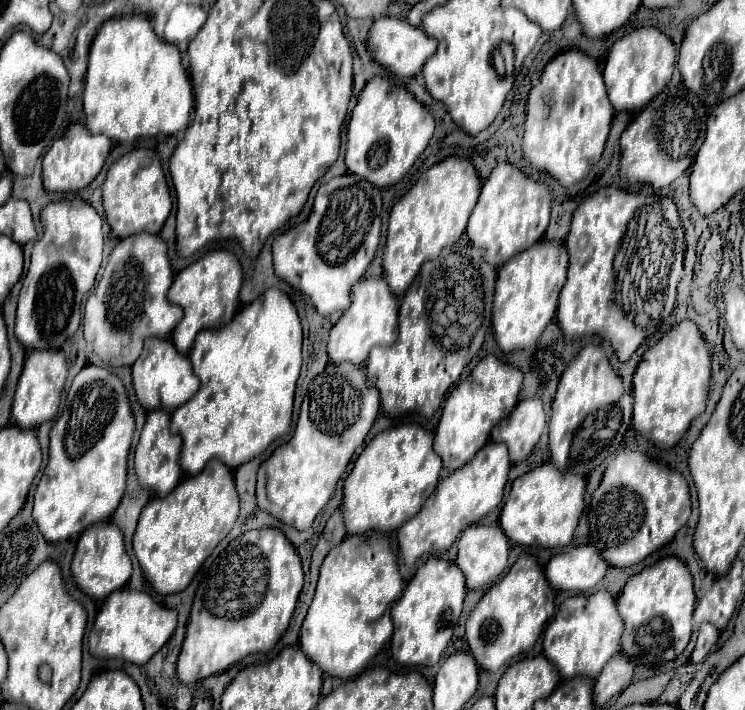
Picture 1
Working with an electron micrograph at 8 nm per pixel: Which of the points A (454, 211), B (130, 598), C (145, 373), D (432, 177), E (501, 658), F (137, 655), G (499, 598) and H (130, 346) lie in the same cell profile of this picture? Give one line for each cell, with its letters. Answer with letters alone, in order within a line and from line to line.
A D
B F
C
E G
H

